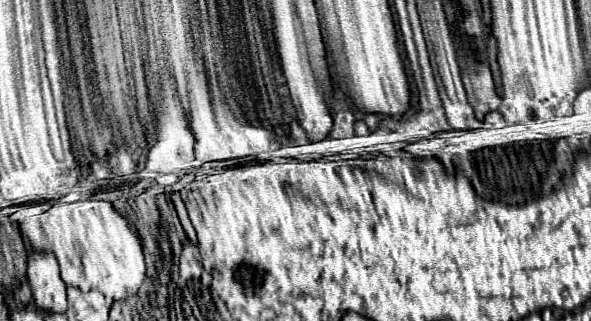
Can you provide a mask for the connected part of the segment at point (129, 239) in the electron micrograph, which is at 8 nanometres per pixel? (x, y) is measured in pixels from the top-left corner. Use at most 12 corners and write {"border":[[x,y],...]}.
{"border":[[109,201],[25,219],[61,279],[107,301],[145,281],[139,235]]}

